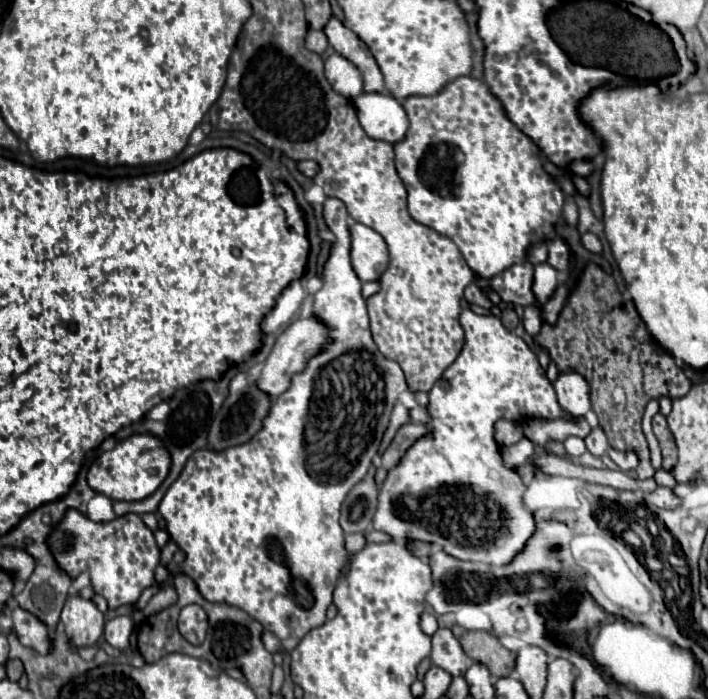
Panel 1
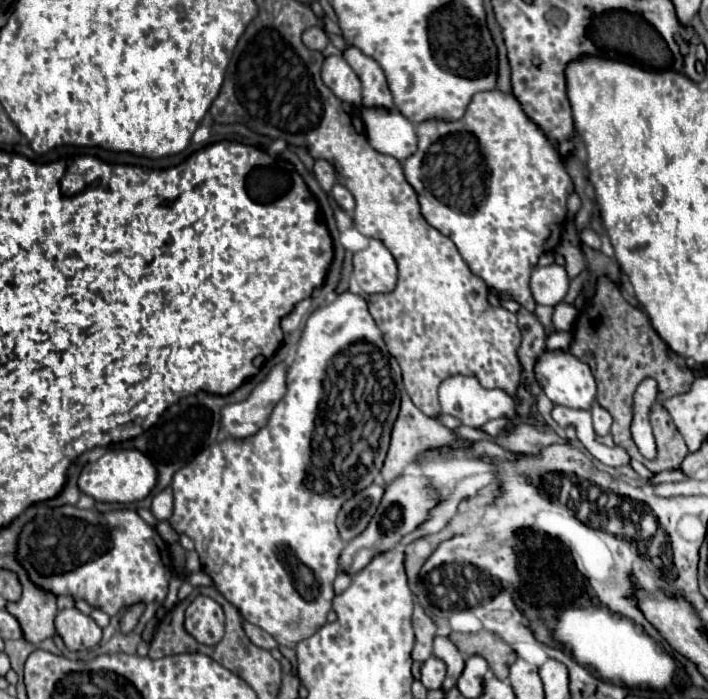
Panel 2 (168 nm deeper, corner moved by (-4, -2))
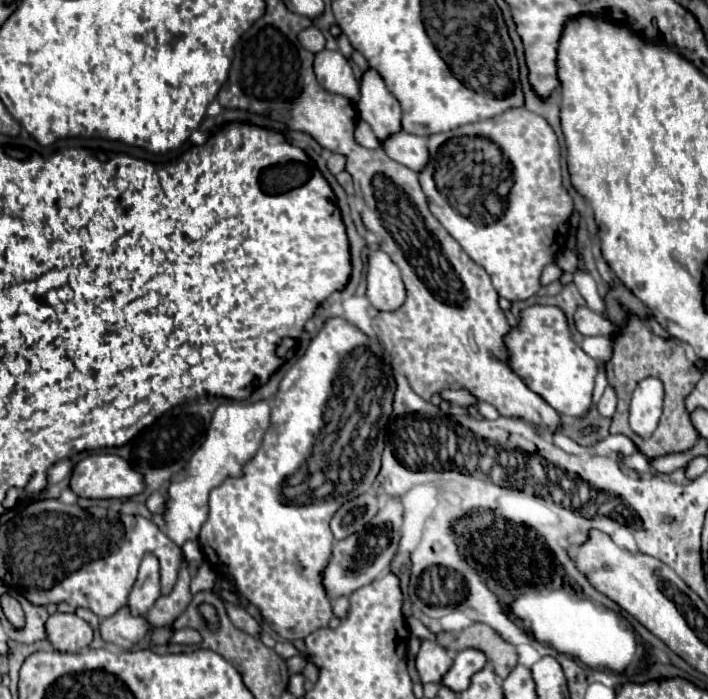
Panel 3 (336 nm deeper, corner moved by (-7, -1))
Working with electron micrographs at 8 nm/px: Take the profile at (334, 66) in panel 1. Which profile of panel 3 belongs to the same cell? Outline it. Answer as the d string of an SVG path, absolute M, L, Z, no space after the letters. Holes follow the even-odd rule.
M320 50L314 56L314 74L318 82L334 94L346 96L352 102L360 98L360 86L352 74L348 60L342 56L340 50Z

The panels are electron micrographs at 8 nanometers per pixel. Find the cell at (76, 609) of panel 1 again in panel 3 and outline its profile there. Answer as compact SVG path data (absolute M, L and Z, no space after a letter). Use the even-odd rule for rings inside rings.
M56 612L46 620L46 638L54 646L54 650L78 652L90 646L94 630L76 614Z

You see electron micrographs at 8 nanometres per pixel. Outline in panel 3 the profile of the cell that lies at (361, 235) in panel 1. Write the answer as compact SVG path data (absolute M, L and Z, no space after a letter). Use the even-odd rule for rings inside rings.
M382 250L368 256L368 300L380 312L394 312L406 300L398 266Z

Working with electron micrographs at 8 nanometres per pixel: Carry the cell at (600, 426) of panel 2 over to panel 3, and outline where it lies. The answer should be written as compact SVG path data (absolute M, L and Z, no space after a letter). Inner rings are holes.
M606 386L604 396L598 402L598 410L602 416L608 416L608 418L616 412L616 390L614 390L614 386Z

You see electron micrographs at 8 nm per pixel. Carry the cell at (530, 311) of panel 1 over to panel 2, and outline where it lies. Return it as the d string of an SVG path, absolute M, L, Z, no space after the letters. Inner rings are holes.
M499 89L475 93L465 115L457 121L427 119L417 123L417 137L419 147L403 161L403 173L419 195L423 219L457 245L461 257L477 277L535 313L537 303L529 291L531 269L537 265L541 253L553 251L559 245L567 217L567 197L573 191L573 181L551 141L523 113L519 101Z

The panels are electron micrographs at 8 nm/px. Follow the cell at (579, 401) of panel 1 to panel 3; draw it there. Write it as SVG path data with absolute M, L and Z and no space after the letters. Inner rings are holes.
M542 304L524 308L518 324L504 336L504 346L508 350L508 366L514 374L518 374L524 384L542 396L558 414L580 416L592 406L598 364L574 342L562 308Z

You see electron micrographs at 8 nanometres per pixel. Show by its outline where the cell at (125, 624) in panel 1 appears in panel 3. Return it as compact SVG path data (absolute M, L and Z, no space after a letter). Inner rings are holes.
M146 554L140 564L134 588L128 596L128 606L130 606L132 614L146 614L154 606L158 596L160 596L158 558L152 554Z

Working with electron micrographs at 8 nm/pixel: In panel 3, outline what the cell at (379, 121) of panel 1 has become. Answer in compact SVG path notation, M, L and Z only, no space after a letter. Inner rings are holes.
M398 132L390 136L382 144L384 152L396 160L398 164L404 164L406 168L414 172L422 172L424 166L428 164L428 140L424 136L414 136L408 132Z

